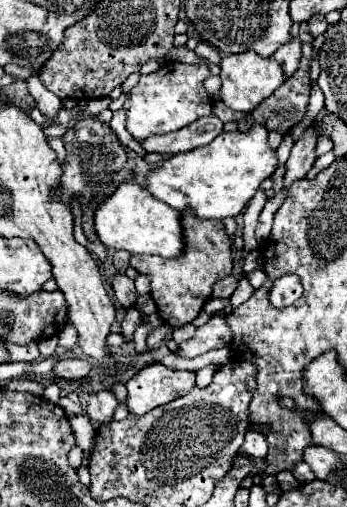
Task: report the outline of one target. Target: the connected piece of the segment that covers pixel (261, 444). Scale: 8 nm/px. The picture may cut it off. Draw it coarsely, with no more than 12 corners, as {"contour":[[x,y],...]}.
{"contour":[[249,431],[241,451],[253,459],[267,455],[267,439],[261,431]]}

